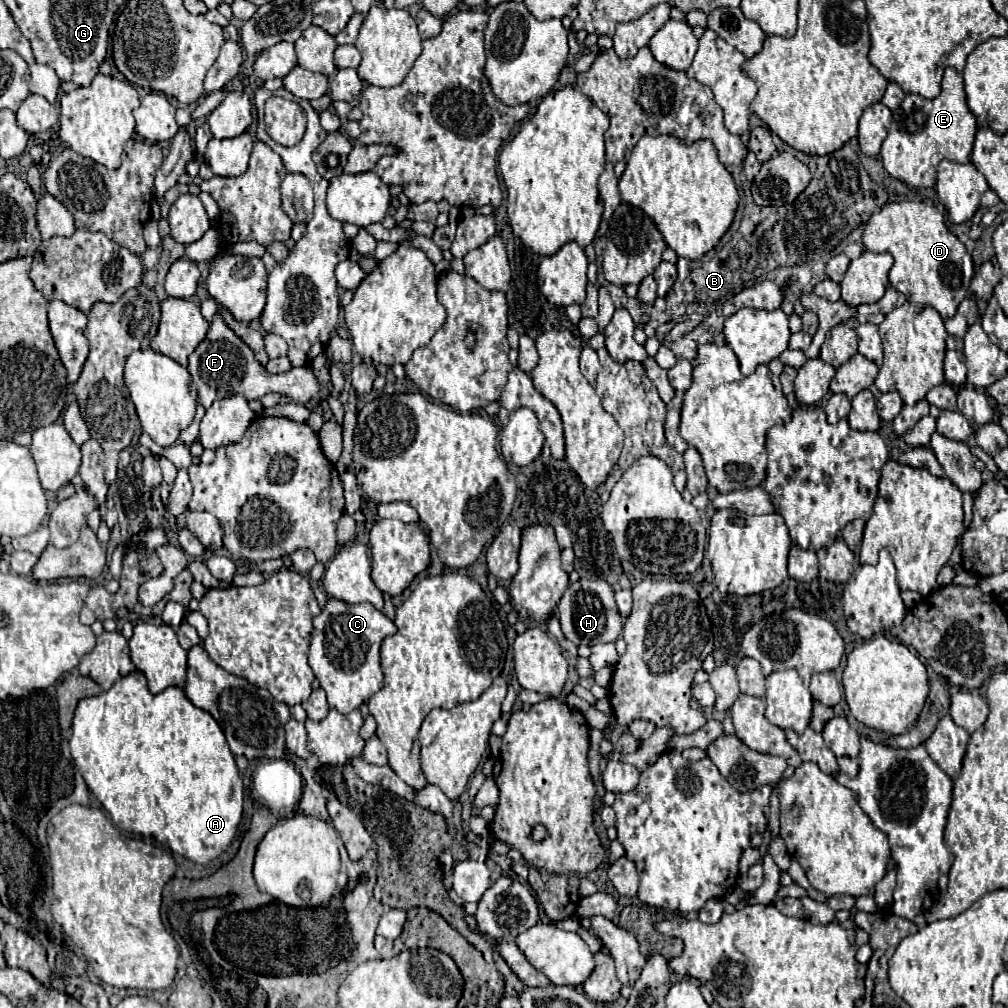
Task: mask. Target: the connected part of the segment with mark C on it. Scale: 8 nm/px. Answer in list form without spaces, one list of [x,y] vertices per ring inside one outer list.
[[[336,598],[326,602],[320,616],[314,618],[308,664],[322,690],[326,690],[330,708],[348,714],[382,688],[384,676],[380,668],[380,644],[394,632],[394,622],[368,602],[346,604]]]

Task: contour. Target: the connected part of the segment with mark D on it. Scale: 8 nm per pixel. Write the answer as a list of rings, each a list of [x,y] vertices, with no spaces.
[[[904,200],[884,204],[874,212],[864,228],[862,244],[870,252],[890,252],[894,266],[890,268],[890,286],[906,294],[920,310],[932,306],[942,318],[952,318],[958,304],[968,296],[968,286],[974,274],[972,258],[966,246],[946,228],[944,216],[924,202]]]

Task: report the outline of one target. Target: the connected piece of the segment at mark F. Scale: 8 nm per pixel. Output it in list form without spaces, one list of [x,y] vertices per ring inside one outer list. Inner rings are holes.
[[[216,312],[214,320],[210,322],[210,330],[206,338],[190,354],[188,372],[192,374],[192,382],[198,390],[198,402],[204,408],[208,408],[214,398],[228,398],[234,394],[242,394],[246,396],[246,400],[260,400],[268,392],[278,392],[298,404],[306,404],[318,394],[318,382],[306,366],[292,368],[286,374],[270,374],[256,360],[254,352],[228,328],[228,324],[224,324],[224,318],[220,316],[220,312]]]

